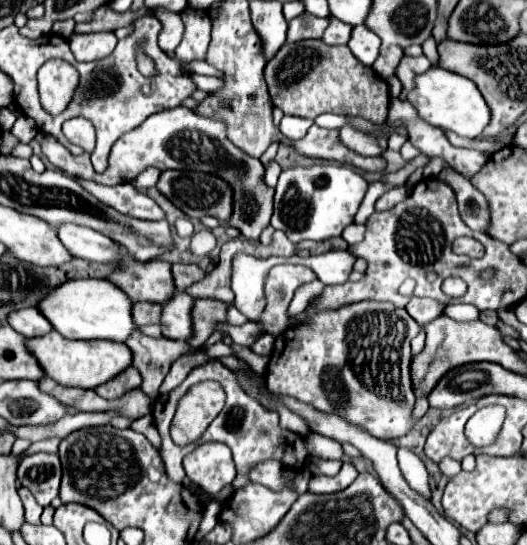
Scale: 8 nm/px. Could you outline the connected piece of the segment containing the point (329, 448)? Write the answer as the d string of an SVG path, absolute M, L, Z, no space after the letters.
M308 434L306 436L308 444L310 444L310 454L318 456L318 458L328 458L328 460L340 460L342 446L336 444L336 440L330 440L326 436L318 436L318 434Z

